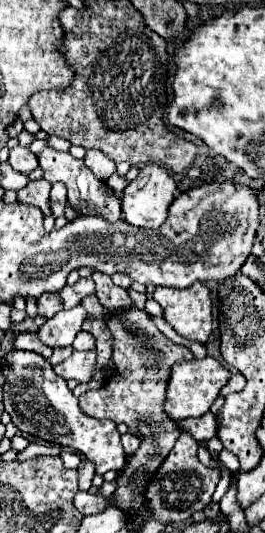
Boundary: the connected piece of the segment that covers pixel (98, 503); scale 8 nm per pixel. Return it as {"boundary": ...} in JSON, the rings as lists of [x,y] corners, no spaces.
{"boundary":[[[79,491],[75,495],[75,501],[73,501],[75,509],[81,513],[81,515],[95,515],[99,511],[103,511],[103,507],[107,507],[107,499],[103,497],[97,497],[97,495],[91,495],[87,491]]]}

